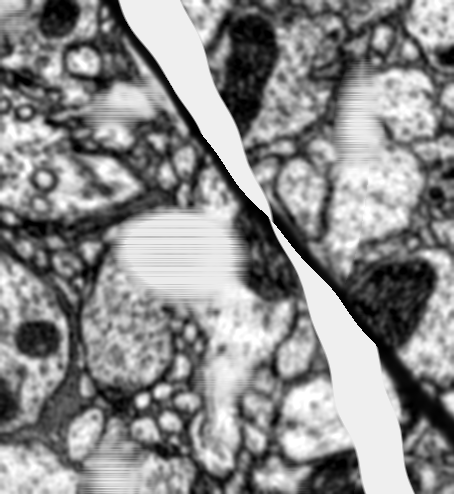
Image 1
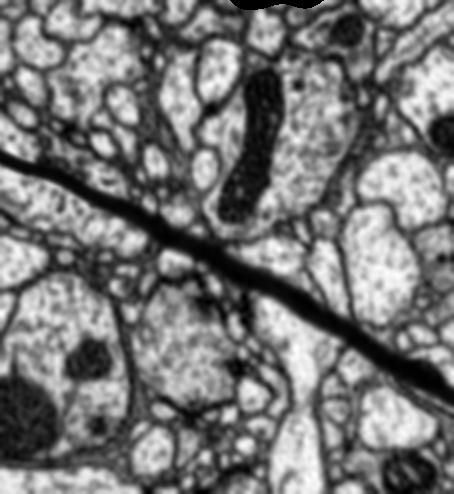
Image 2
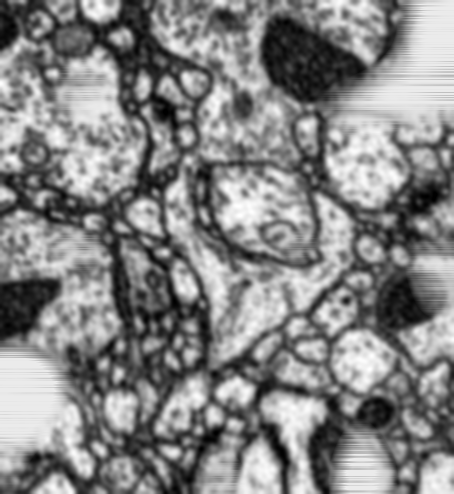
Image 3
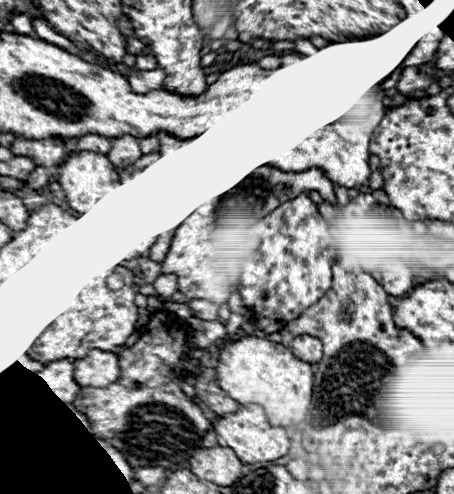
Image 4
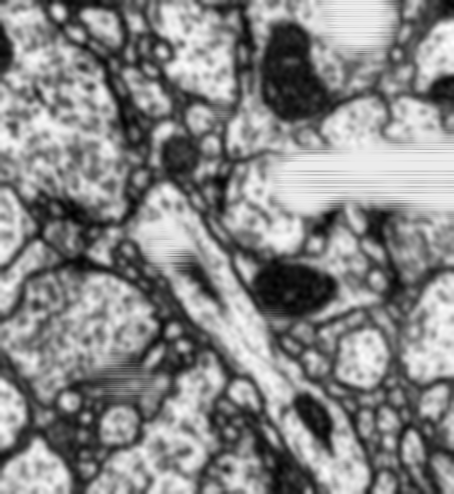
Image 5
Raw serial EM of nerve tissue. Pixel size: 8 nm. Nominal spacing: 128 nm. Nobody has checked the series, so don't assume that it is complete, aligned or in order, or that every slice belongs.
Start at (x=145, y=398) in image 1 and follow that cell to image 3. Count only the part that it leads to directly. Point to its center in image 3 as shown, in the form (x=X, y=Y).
(x=192, y=358)

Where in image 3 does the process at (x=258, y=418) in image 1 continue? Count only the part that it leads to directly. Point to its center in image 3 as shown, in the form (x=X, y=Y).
(x=314, y=350)

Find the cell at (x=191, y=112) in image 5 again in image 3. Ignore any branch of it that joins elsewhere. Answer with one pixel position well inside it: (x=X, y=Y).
(x=196, y=84)

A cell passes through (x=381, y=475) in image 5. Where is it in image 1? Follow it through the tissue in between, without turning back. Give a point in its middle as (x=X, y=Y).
(x=438, y=442)

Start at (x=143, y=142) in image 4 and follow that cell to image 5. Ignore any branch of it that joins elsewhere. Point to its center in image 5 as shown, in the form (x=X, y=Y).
(x=294, y=348)

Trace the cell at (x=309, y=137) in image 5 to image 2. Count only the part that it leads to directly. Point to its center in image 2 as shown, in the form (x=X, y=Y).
(x=324, y=223)

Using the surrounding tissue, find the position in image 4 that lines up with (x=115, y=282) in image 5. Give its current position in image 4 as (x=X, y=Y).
(x=309, y=25)

